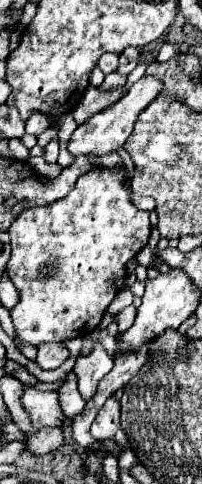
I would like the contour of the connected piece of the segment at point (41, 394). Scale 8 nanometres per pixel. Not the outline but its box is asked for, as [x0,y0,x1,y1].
[23,387,63,427]

